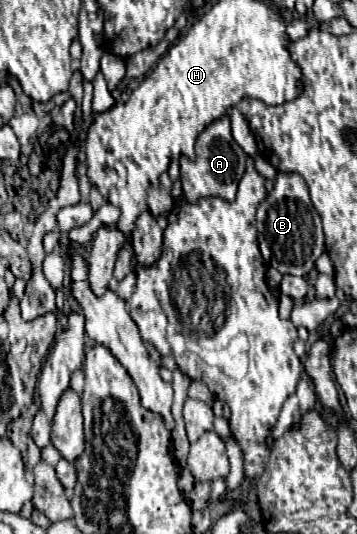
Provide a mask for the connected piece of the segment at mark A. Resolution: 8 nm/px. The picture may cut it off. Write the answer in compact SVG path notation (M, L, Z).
M230 114L212 122L196 140L196 158L190 160L188 156L180 156L180 182L184 190L184 198L188 202L196 202L202 196L218 196L224 200L236 198L238 182L244 174L246 164L244 150L234 142L230 132Z

